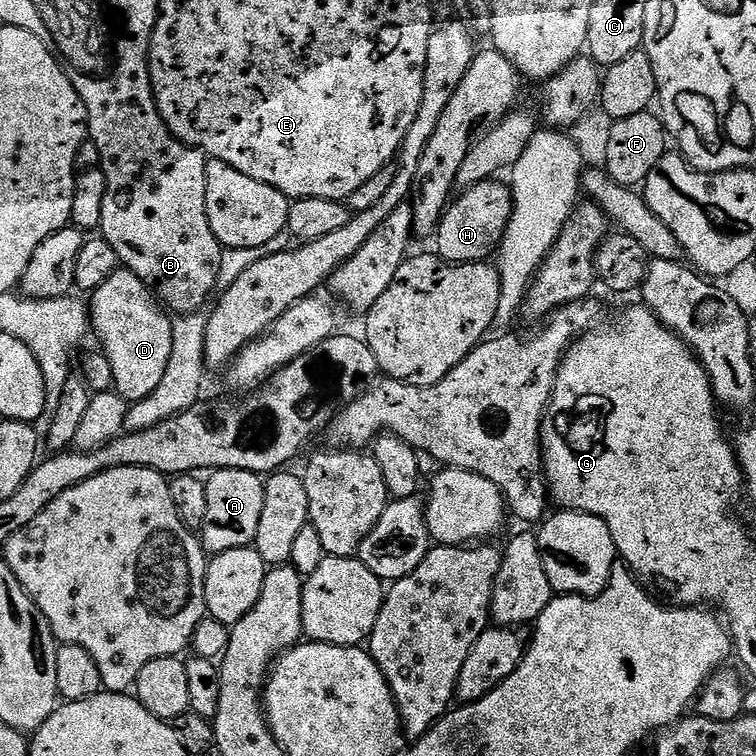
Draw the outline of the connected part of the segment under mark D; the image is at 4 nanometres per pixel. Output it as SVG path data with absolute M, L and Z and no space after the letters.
M115 276L91 293L89 301L89 319L93 335L102 344L101 351L110 362L113 389L129 403L146 398L147 394L162 382L170 353L173 349L173 319L161 306L142 281L133 276Z

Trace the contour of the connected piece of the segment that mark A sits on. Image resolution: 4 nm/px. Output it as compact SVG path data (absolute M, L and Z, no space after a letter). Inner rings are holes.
M217 468L206 480L206 514L204 525L198 530L202 537L205 553L215 554L226 550L247 548L255 541L258 534L258 518L262 518L262 502L264 501L264 480L255 472L238 470L237 468Z

